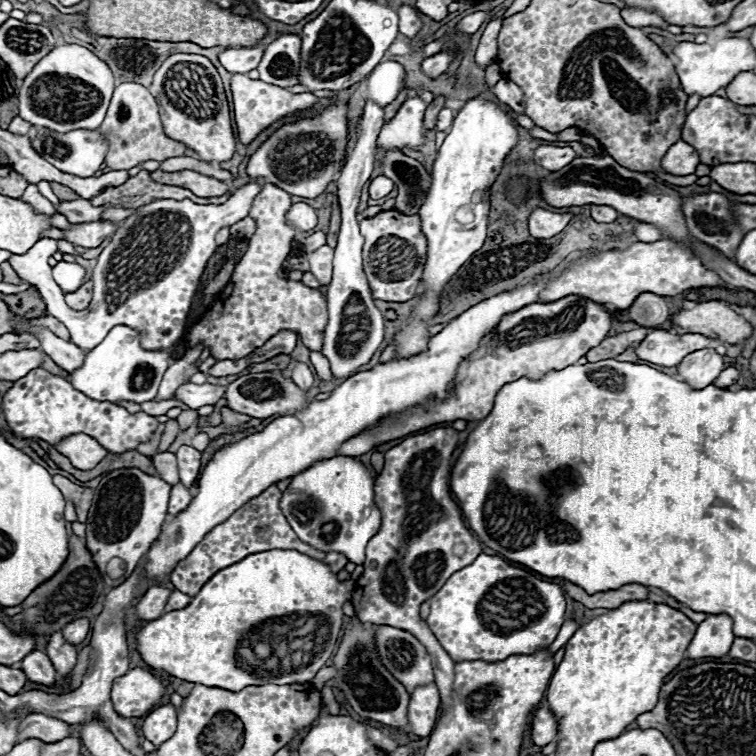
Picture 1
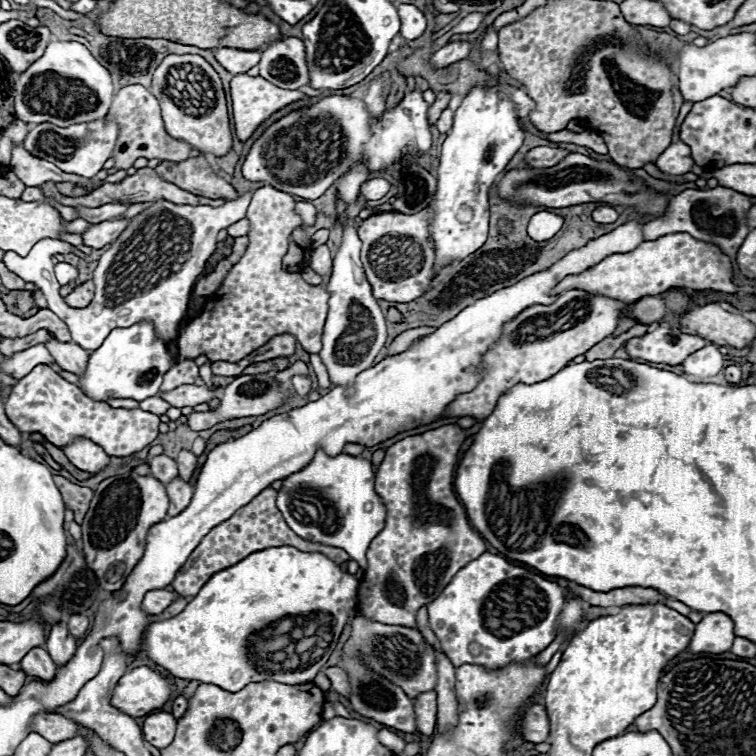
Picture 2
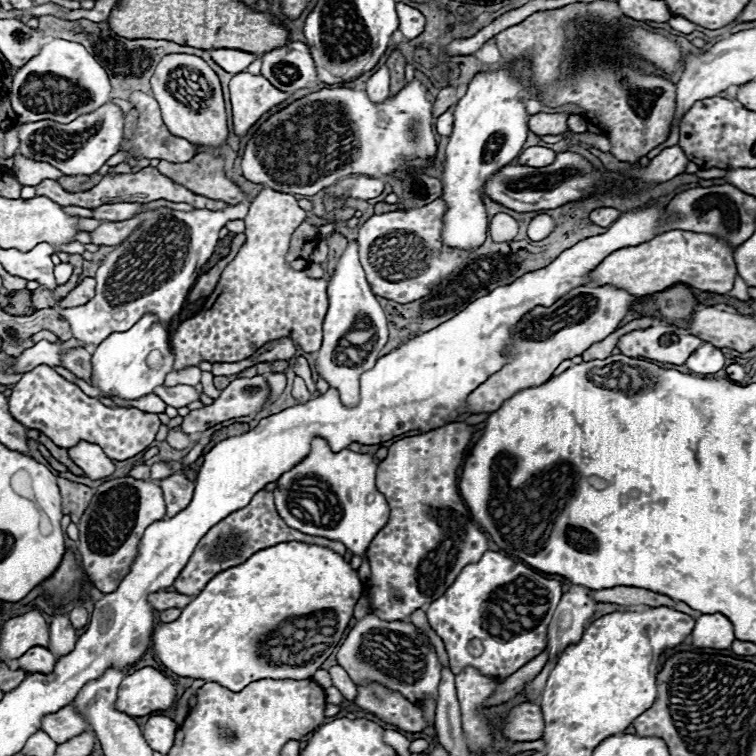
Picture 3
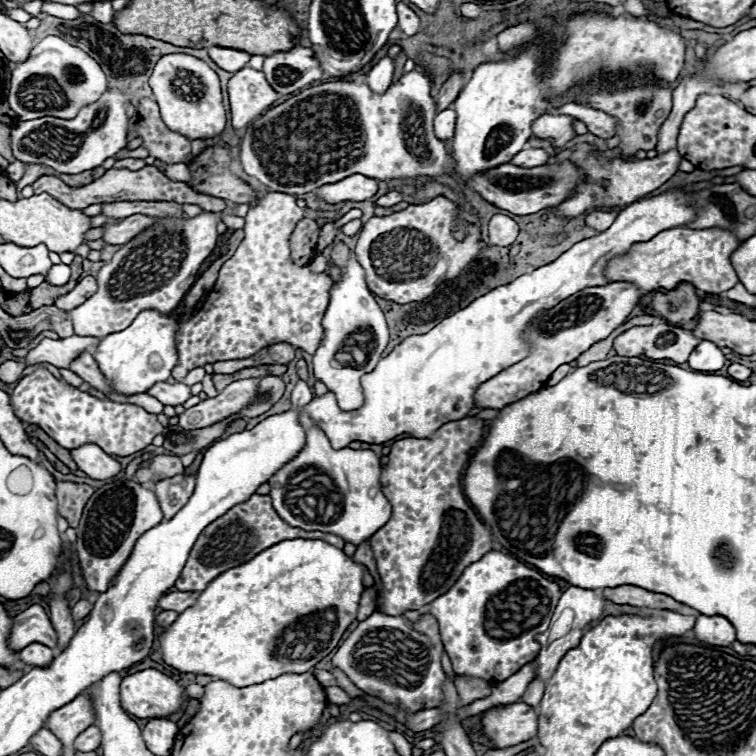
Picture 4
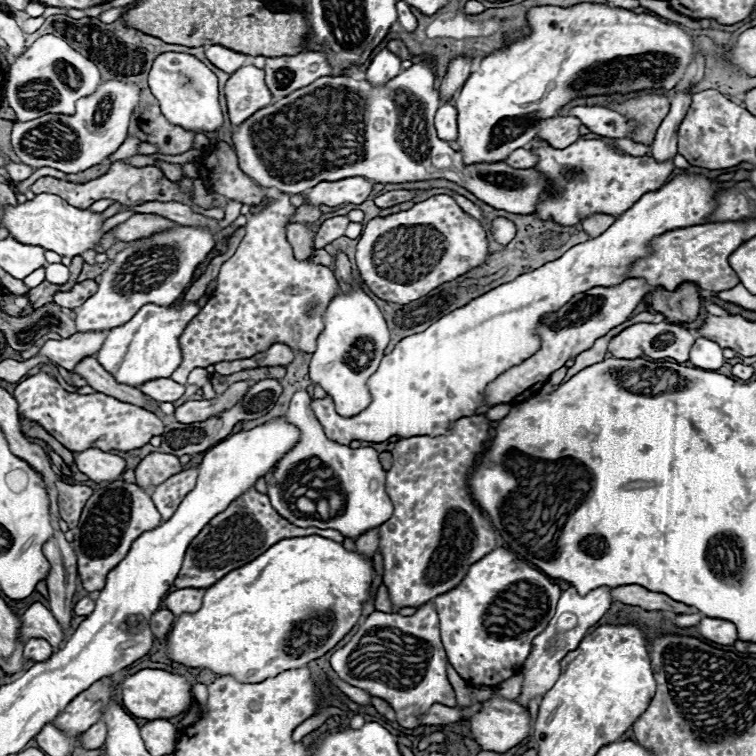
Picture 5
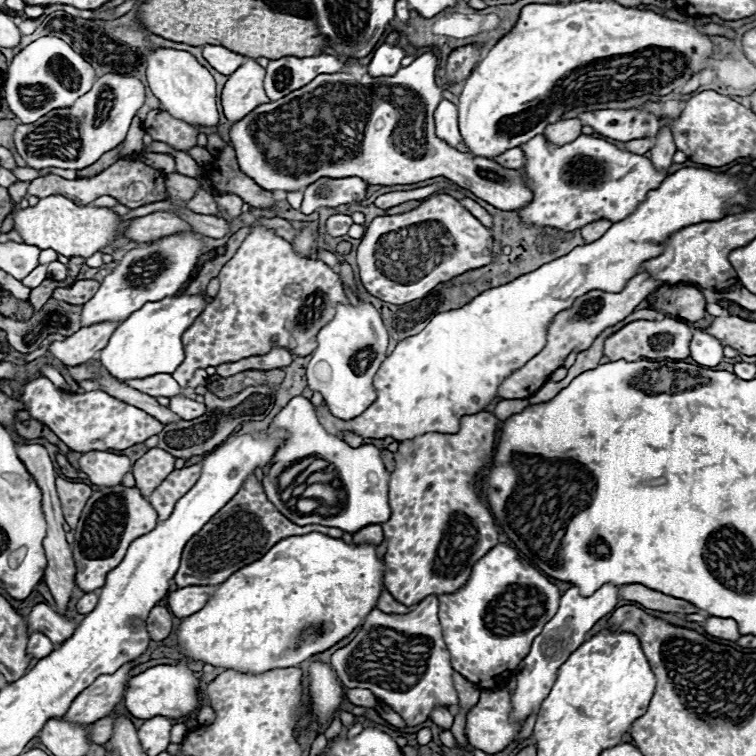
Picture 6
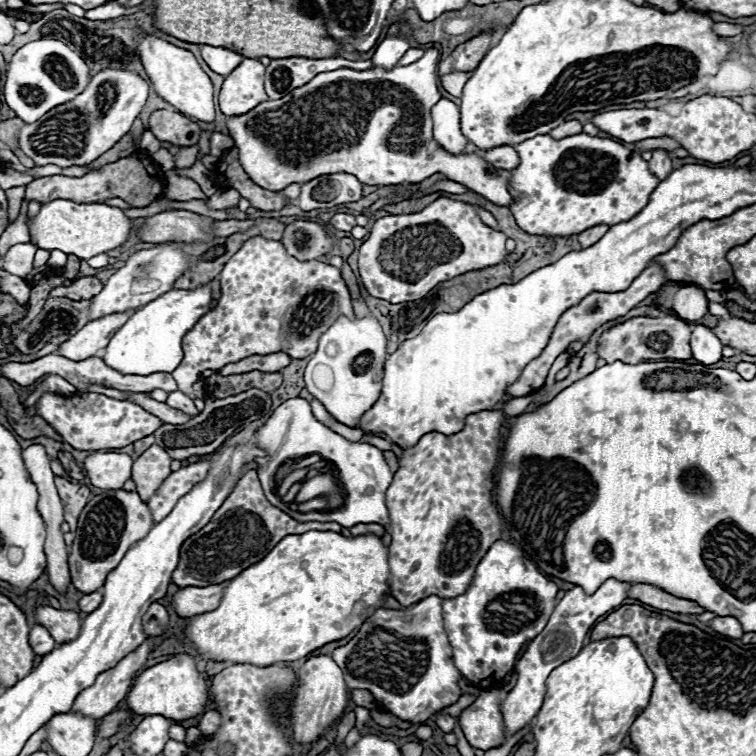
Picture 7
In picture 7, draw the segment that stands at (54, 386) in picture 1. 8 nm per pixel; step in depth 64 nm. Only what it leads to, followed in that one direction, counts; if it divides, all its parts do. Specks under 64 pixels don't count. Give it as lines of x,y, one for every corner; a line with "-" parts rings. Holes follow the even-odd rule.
46,392
36,402
36,410
36,414
40,414
76,450
124,448
144,436
154,434
162,426
162,422
142,406
94,392
78,392
76,396
58,396

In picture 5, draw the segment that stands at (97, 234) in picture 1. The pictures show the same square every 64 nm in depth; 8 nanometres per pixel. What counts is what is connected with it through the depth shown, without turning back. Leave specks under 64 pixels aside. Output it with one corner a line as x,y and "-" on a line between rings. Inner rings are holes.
136,214
136,216
128,218
126,222
118,224
112,232
114,232
114,238
118,238
122,242
134,242
134,240
142,240
152,234
170,230
174,226
178,226
178,224
164,216
158,216
158,214

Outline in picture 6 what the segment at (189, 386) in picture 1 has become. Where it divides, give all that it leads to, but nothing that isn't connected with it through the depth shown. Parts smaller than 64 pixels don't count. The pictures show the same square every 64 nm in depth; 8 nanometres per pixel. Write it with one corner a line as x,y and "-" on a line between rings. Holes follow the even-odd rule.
154,374
148,378
136,378
136,380
122,380
126,386
136,388
140,392
146,392
150,396
176,396
182,392
178,382
170,374

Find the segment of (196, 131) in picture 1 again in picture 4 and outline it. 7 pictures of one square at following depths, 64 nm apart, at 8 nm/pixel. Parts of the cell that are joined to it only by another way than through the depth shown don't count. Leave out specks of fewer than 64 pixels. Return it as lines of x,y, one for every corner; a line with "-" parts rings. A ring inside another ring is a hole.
190,54
162,56
156,62
154,72
150,76
150,88
154,90
154,98
160,106
162,120
166,122
166,126
170,130
182,132
184,136
190,136
190,140
214,138
224,130
226,114
224,114
222,96
220,96
220,80
218,80
216,72
210,70
206,66
206,62
202,62
200,58
190,56
-
174,84
178,84
178,92
176,92

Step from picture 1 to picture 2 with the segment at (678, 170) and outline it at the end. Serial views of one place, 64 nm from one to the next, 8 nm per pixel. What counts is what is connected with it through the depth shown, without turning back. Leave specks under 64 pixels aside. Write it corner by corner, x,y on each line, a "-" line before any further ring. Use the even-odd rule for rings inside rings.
680,140
676,144
670,144
658,158
656,158
656,168
662,174
668,176
682,176
686,172
690,172
690,168
694,166
694,160
690,156
690,148
686,148
686,144
682,144

